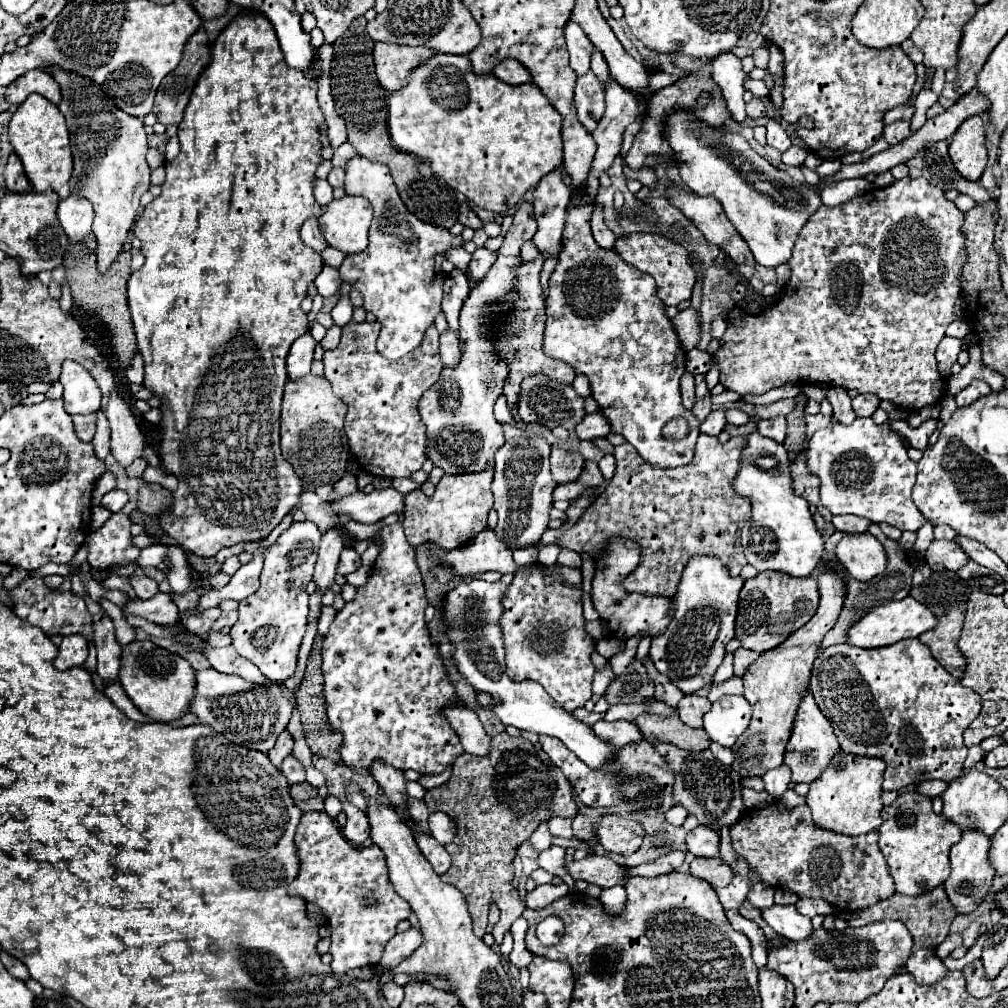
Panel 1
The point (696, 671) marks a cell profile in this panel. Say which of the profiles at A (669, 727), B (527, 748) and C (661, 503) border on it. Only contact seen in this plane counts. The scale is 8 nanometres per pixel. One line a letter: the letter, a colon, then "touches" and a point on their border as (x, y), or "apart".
A: apart
B: apart
C: touches (706, 554)

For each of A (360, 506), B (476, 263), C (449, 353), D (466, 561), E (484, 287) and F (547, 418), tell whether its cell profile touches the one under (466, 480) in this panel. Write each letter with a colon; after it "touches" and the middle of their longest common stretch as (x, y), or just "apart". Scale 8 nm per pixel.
A: touches (404, 506)
B: apart
C: apart
D: touches (457, 546)
E: touches (468, 472)
F: apart

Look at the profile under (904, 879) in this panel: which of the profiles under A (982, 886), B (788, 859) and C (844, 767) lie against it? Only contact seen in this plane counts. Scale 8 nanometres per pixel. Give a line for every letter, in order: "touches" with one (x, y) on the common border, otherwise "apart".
A: touches (949, 856)
B: touches (886, 860)
C: touches (881, 818)

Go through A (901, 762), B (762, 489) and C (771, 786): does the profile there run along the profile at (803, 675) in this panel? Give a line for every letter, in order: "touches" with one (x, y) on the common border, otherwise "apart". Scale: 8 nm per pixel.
A: touches (811, 670)
B: touches (817, 566)
C: touches (772, 768)

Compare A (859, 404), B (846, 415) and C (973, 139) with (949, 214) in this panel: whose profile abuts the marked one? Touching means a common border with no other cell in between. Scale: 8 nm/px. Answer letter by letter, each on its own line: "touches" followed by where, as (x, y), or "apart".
A: touches (872, 393)
B: touches (838, 386)
C: apart

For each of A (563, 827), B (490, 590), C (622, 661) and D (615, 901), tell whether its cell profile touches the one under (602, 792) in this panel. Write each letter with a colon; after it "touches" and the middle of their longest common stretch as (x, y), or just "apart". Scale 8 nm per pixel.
A: apart
B: touches (575, 754)
C: apart
D: apart

